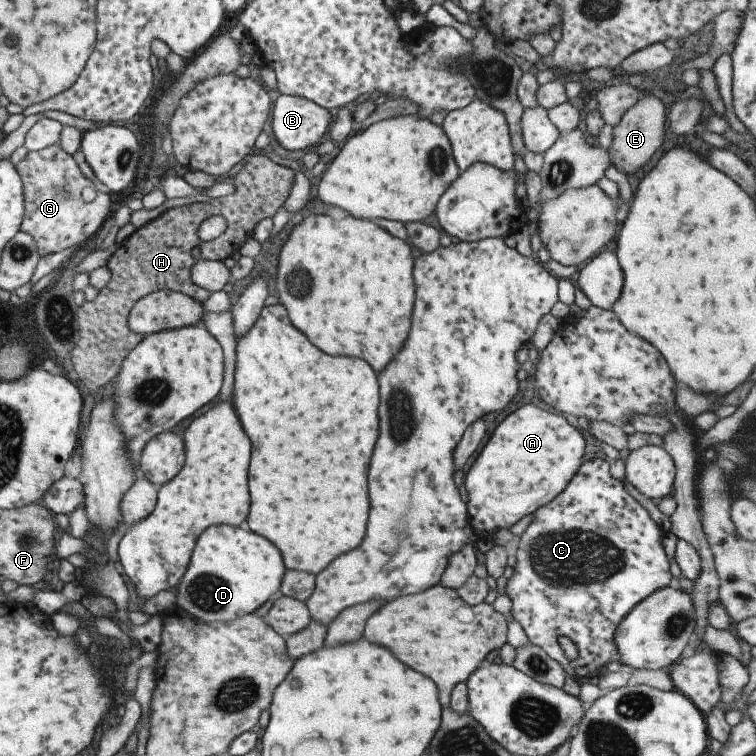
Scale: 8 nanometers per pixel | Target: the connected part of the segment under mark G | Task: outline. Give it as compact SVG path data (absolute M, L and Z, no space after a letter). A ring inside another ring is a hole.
M58 143L43 150L27 151L25 157L15 164L24 206L19 231L33 238L40 256L81 245L112 214L109 194L97 190L93 182L83 177L77 165L78 157L67 154Z

